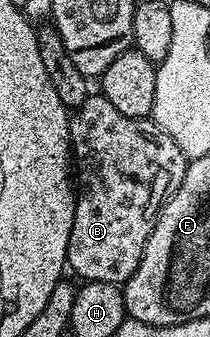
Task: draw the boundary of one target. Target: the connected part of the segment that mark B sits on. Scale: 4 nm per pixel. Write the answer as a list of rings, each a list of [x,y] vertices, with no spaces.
[[[89,94],[71,113],[68,122],[70,152],[74,157],[74,168],[80,171],[80,180],[75,185],[76,209],[74,226],[70,230],[67,267],[81,277],[81,281],[110,282],[123,286],[138,270],[146,242],[160,219],[160,210],[173,185],[182,182],[189,161],[178,150],[178,142],[170,138],[155,120],[138,116],[127,116],[114,106],[103,94]]]

